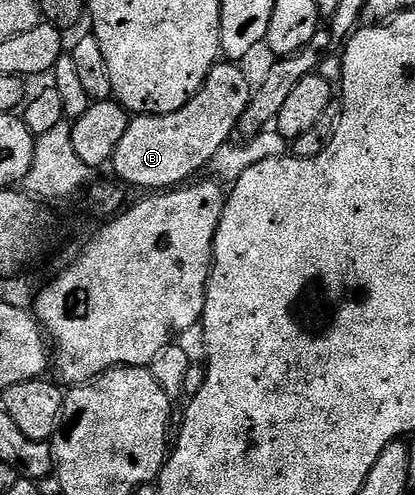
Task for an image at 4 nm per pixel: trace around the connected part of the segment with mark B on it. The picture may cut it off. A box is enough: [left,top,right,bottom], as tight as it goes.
[110,61,253,193]

